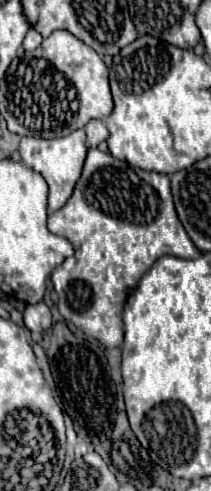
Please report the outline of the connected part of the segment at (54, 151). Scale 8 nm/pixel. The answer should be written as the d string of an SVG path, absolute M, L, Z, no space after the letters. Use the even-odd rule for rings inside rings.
M77 129L73 133L69 133L67 137L57 137L57 139L41 139L41 137L23 137L21 145L19 145L19 153L21 153L21 161L35 169L37 173L43 175L43 179L49 185L49 199L47 199L47 211L53 213L57 209L61 209L67 199L73 193L75 183L81 177L81 169L83 169L83 161L85 161L85 153L87 153L87 145L85 145L85 131Z

